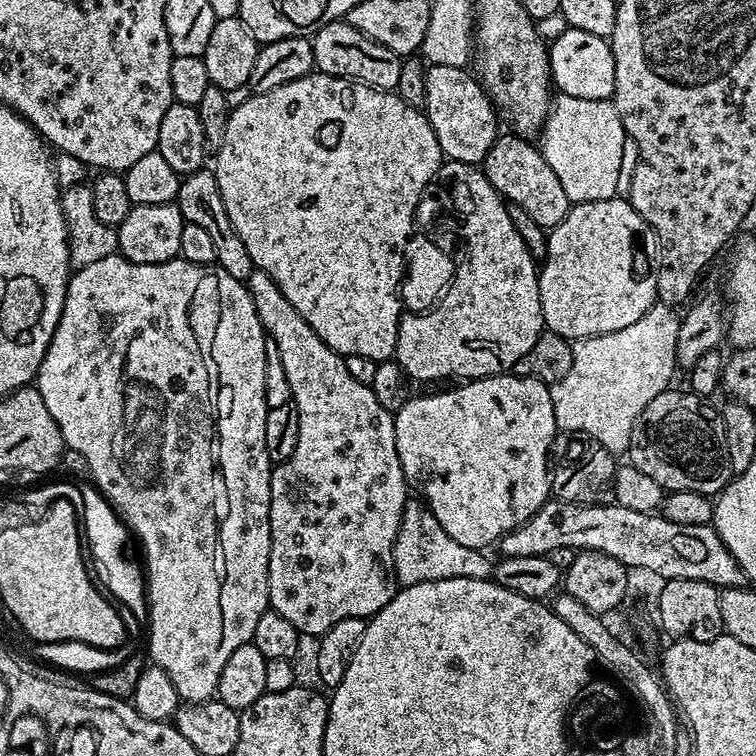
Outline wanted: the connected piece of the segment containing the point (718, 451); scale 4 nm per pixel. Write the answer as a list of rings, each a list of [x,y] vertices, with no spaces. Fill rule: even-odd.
[[[691,390],[658,394],[638,418],[630,434],[627,459],[642,474],[662,486],[665,493],[690,490],[715,497],[733,475],[726,450],[726,430],[719,411]]]

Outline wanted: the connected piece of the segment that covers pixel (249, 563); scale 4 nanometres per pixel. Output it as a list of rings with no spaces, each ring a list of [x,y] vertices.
[[[117,254],[101,258],[85,268],[75,269],[69,275],[64,309],[34,381],[34,387],[46,402],[46,410],[50,410],[50,418],[58,422],[65,445],[78,450],[78,454],[86,458],[91,483],[103,493],[120,519],[134,533],[135,539],[137,536],[144,543],[142,560],[146,565],[147,609],[150,617],[146,628],[147,655],[151,663],[170,674],[174,690],[180,695],[181,701],[189,704],[203,704],[216,696],[222,666],[226,666],[230,654],[234,654],[238,646],[251,641],[258,618],[262,618],[262,614],[270,608],[270,482],[274,465],[266,454],[266,414],[269,406],[266,402],[265,339],[264,327],[254,310],[247,287],[241,281],[230,278],[230,274],[216,264],[195,264],[183,258],[157,264],[139,264]]]

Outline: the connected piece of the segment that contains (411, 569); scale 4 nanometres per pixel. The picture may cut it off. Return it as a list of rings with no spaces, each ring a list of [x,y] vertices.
[[[409,498],[406,502],[392,553],[396,583],[406,588],[446,578],[487,580],[490,576],[490,560],[484,557],[485,553],[479,548],[462,546],[462,542],[454,542],[454,538],[450,538],[450,534],[442,530],[442,522],[434,518],[428,505],[420,498]]]

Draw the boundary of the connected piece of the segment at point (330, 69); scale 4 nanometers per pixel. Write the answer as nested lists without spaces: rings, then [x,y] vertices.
[[[343,19],[322,26],[311,37],[311,42],[316,68],[326,75],[341,76],[343,80],[355,80],[358,84],[381,88],[384,92],[393,91],[398,86],[401,57],[396,56],[394,50],[386,50],[382,42],[366,38],[362,30],[354,30],[354,26],[350,26]]]

